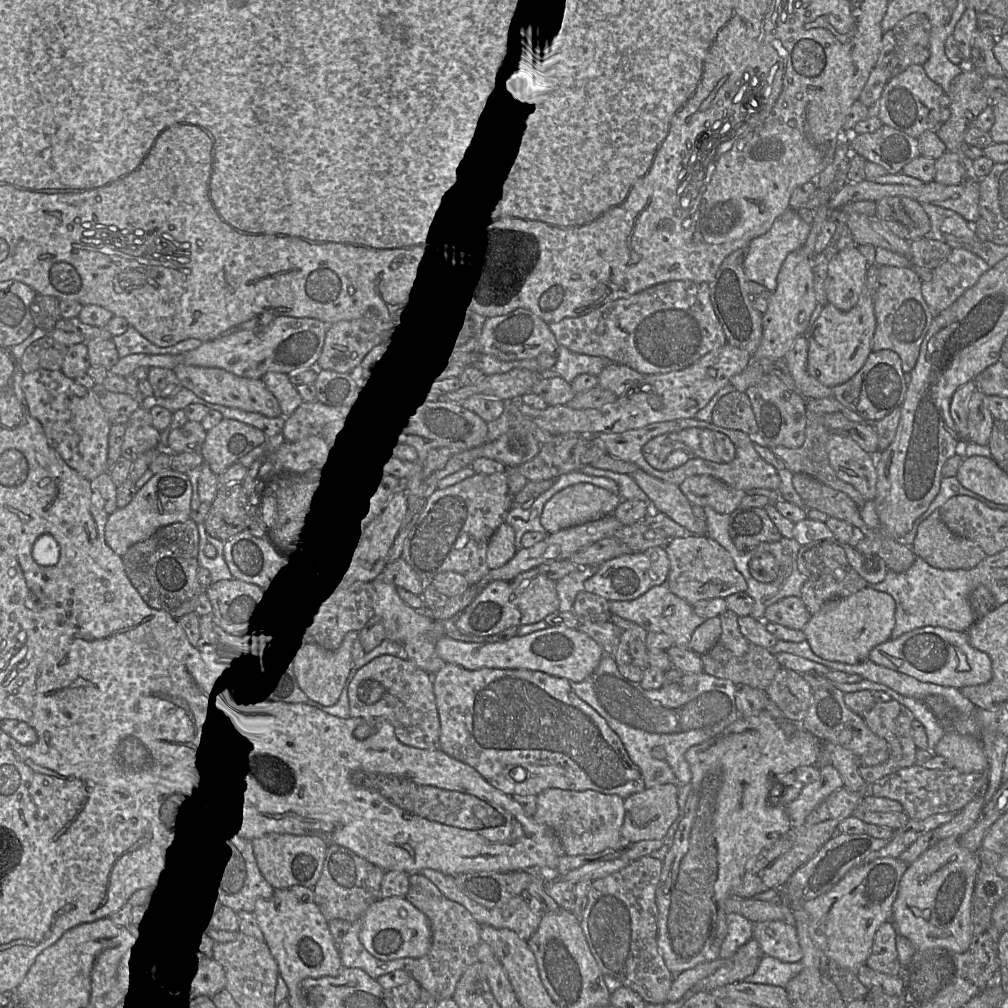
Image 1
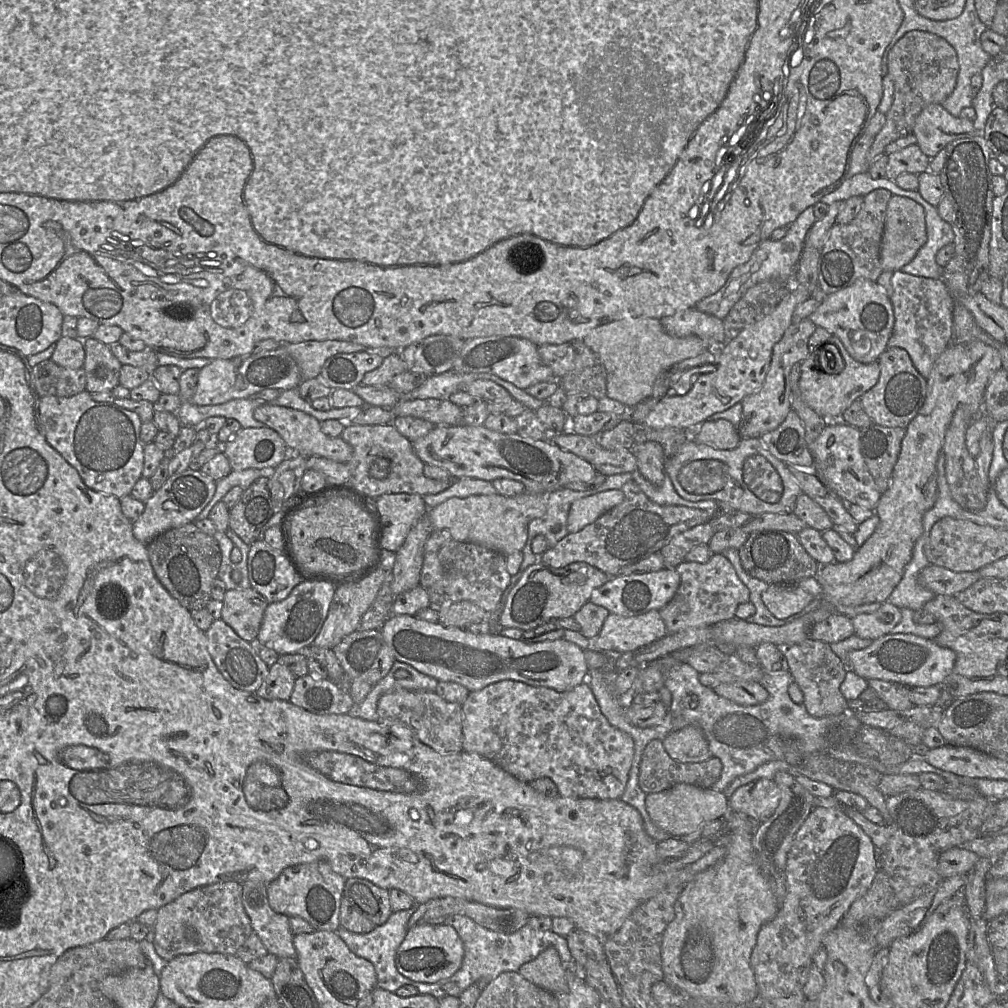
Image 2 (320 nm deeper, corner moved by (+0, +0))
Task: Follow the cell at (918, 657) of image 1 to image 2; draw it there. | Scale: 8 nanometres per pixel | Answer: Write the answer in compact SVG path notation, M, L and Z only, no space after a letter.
M887 634L874 640L868 647L849 653L849 670L869 679L880 679L908 687L941 686L951 673L956 660L955 652L939 646L934 640L914 634Z

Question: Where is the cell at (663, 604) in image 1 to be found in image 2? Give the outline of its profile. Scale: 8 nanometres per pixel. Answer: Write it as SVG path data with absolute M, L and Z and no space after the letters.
M659 610L638 616L610 613L592 647L610 655L620 655L645 647L667 635Z

